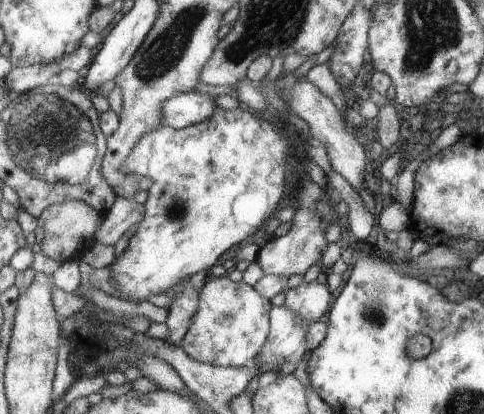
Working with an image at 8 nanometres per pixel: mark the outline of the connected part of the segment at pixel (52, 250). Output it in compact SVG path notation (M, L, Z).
M70 200L51 205L37 218L38 224L45 233L41 244L43 255L64 263L71 259L80 259L84 252L96 242L95 233L104 220L104 215L82 200Z

